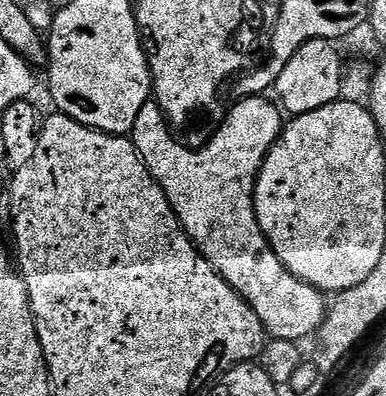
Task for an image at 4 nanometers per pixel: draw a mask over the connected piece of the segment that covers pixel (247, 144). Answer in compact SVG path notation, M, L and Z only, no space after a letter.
M246 95L238 100L242 101L231 107L230 114L223 119L222 126L219 124L215 128L213 137L203 149L192 149L179 140L172 132L165 113L156 103L147 103L140 107L132 140L136 151L142 156L142 162L164 191L172 211L182 225L182 230L201 251L204 259L208 259L208 263L216 267L218 274L258 312L271 338L302 343L305 337L313 338L321 327L328 308L327 298L322 290L296 279L296 275L292 275L292 271L288 271L284 263L280 263L276 251L270 246L260 227L254 210L254 184L258 182L258 172L262 169L264 159L282 136L284 113L273 100L262 95Z

